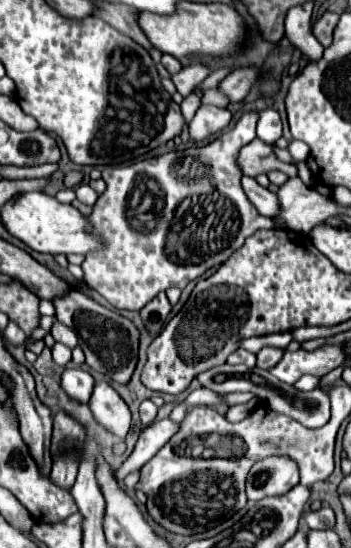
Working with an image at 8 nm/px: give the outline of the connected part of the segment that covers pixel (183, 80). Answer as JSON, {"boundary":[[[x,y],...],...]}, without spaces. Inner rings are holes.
{"boundary":[[[194,62],[194,64],[184,66],[178,74],[174,74],[174,76],[172,76],[172,82],[176,84],[176,88],[178,88],[178,92],[180,92],[182,96],[188,96],[210,72],[212,72],[212,70],[210,70],[208,66],[204,66],[204,64],[200,64],[200,62]]]}

